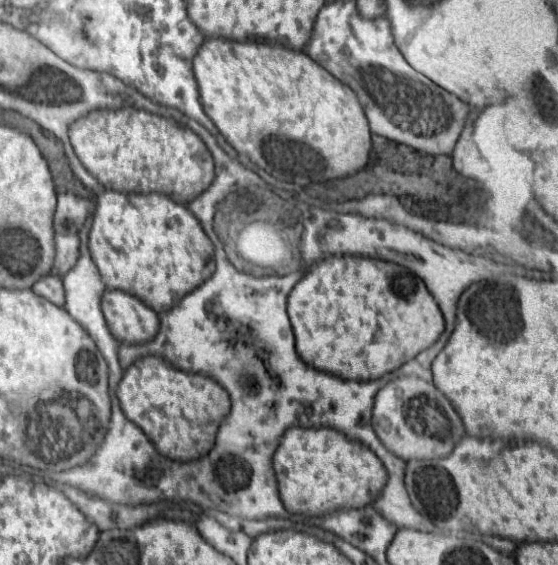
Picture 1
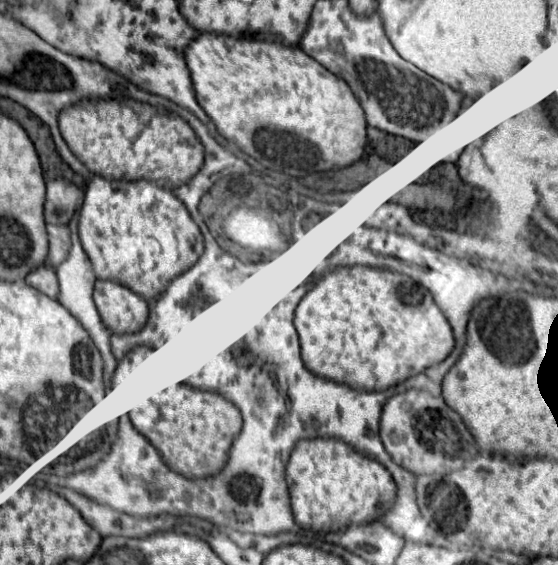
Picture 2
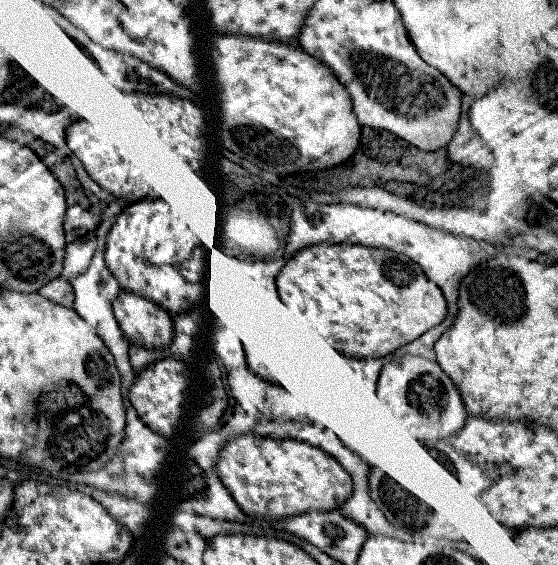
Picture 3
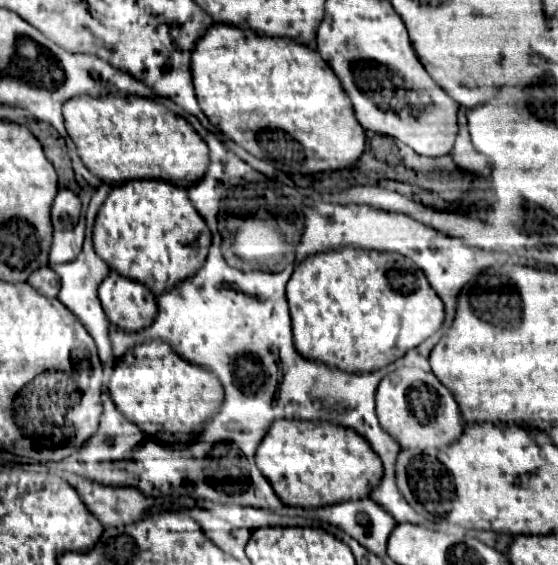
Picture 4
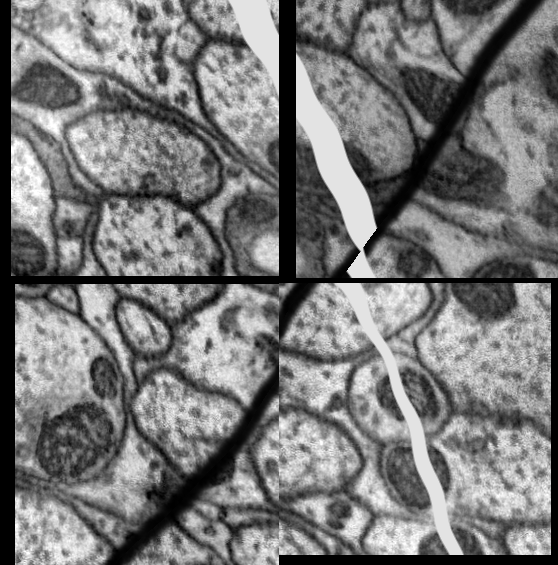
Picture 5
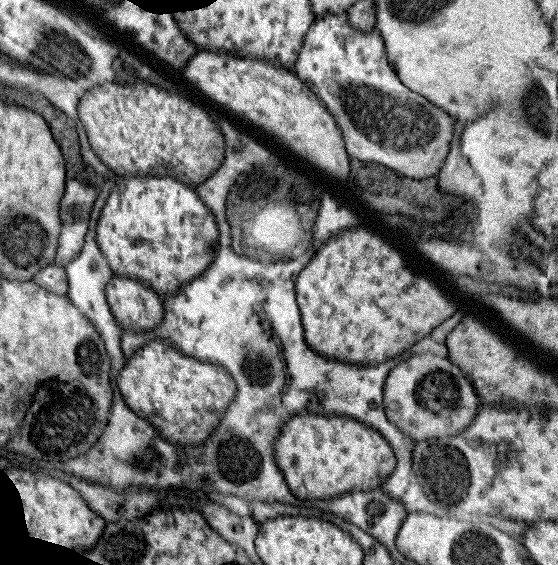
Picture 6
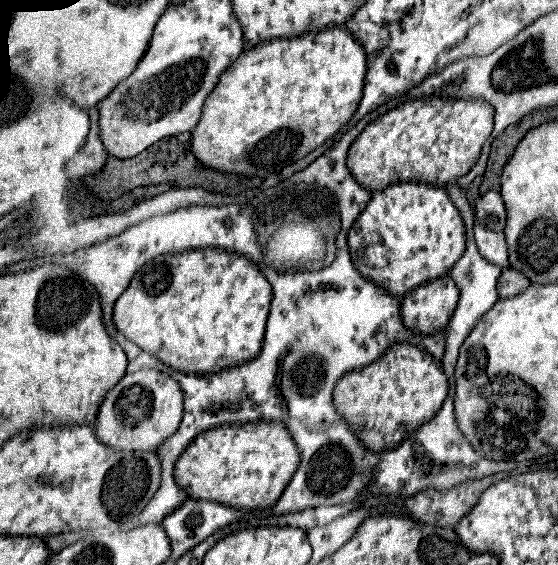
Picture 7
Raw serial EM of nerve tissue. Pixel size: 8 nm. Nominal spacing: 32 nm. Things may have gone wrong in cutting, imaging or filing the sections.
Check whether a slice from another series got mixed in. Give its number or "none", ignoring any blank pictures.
none

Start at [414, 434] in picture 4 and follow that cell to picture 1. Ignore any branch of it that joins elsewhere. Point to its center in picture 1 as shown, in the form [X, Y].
[411, 417]

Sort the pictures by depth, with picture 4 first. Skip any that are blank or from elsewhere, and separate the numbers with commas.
4, 7, 3, 6, 5, 1, 2

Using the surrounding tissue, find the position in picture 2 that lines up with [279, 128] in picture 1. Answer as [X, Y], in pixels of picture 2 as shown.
[272, 119]

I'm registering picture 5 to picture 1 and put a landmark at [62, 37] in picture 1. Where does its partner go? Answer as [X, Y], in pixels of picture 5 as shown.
[63, 40]

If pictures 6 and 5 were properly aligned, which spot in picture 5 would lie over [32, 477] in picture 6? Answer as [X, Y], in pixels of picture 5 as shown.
[37, 496]

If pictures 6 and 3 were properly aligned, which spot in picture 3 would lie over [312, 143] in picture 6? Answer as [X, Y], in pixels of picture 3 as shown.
[319, 113]

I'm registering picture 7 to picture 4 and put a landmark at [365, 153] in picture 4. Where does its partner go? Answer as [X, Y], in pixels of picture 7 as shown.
[192, 153]

